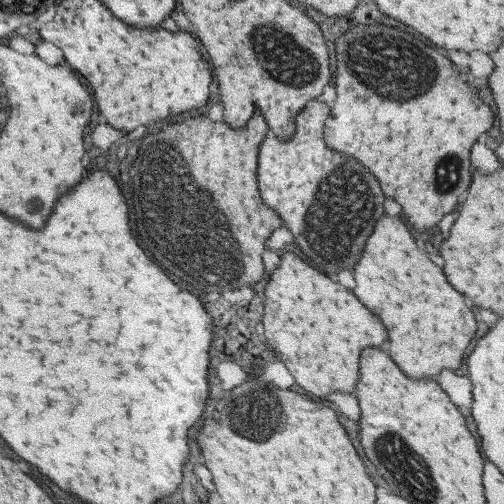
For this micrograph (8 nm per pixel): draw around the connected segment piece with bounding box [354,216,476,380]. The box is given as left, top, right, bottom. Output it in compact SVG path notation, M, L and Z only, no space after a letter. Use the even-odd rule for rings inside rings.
M384 216L378 220L372 236L366 242L366 250L362 252L360 264L354 268L354 278L356 278L356 298L372 310L382 324L388 330L390 336L390 354L392 360L398 364L398 368L412 380L424 380L424 378L434 378L438 376L444 368L448 370L458 370L466 348L472 344L472 338L476 334L476 320L472 310L466 306L466 296L456 292L440 266L436 266L428 256L424 256L414 238L410 236L410 230L400 218Z

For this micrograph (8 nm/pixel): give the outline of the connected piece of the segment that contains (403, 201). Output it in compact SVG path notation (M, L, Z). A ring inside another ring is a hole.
M360 24L360 26L352 28L350 32L346 32L340 40L336 40L336 54L338 54L338 72L336 72L334 84L338 98L325 122L324 134L327 146L362 162L378 178L384 194L394 198L394 202L398 202L398 206L402 206L402 214L406 214L406 222L410 222L410 226L414 226L414 230L420 230L420 228L424 230L424 228L436 226L448 212L452 212L456 208L460 194L464 194L472 182L470 150L476 144L478 136L484 134L492 126L492 122L494 122L492 110L474 94L474 90L468 88L468 84L456 82L458 76L454 74L452 62L448 58L438 54L434 48L426 46L420 40L420 36L410 30L390 28L390 26L382 26L382 24Z

